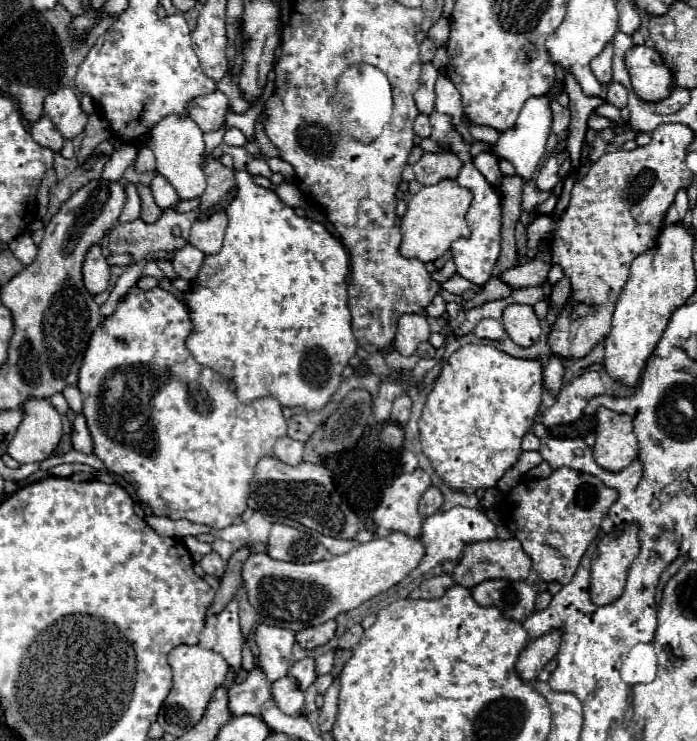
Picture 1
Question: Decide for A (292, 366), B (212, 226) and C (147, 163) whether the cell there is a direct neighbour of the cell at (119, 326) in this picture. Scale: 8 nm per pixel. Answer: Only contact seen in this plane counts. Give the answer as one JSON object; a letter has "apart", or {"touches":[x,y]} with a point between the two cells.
{"A":{"touches":[219,372]},"B":"apart","C":"apart"}

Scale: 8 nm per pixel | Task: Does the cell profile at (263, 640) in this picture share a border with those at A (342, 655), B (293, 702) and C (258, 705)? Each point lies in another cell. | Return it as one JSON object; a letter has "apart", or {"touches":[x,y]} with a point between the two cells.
{"A":"apart","B":{"touches":[279,678]},"C":{"touches":[264,673]}}

